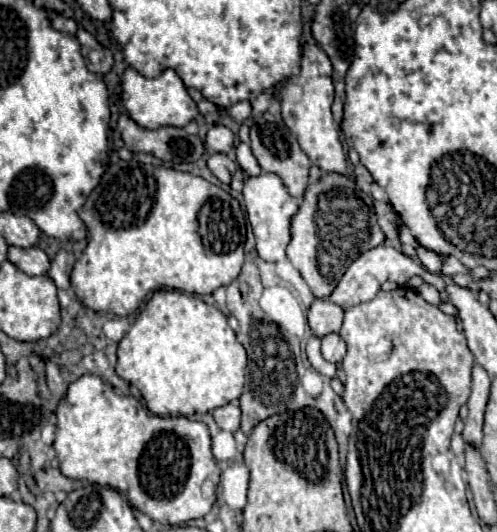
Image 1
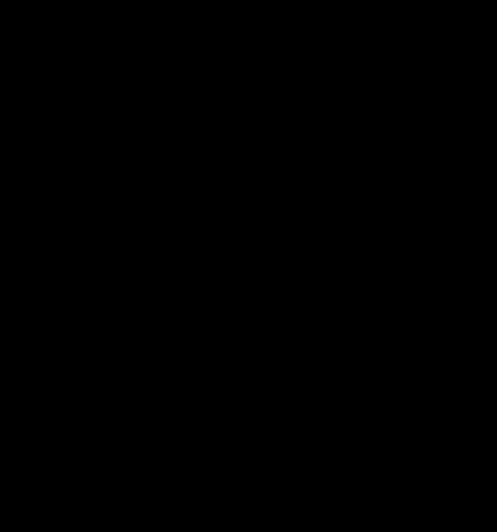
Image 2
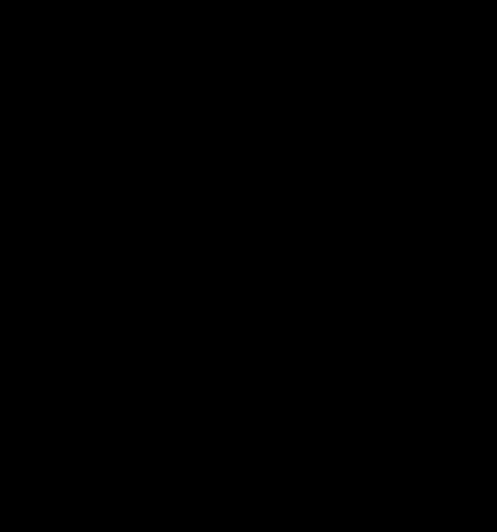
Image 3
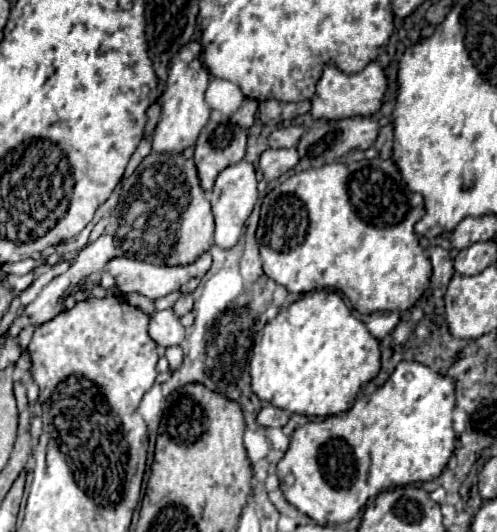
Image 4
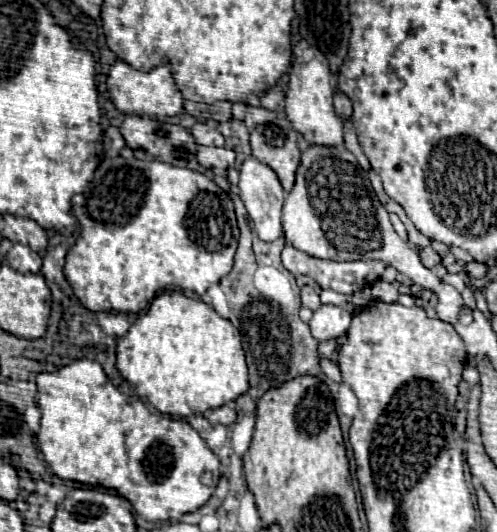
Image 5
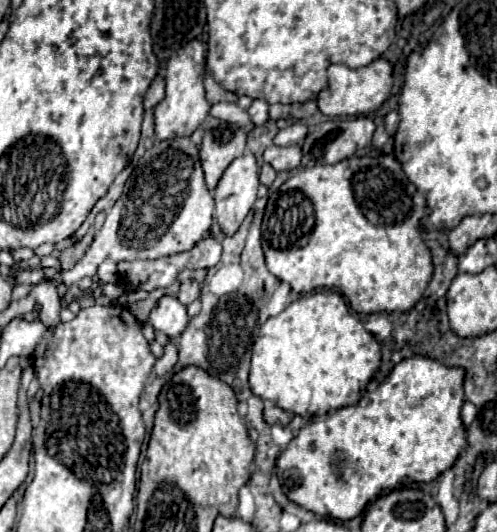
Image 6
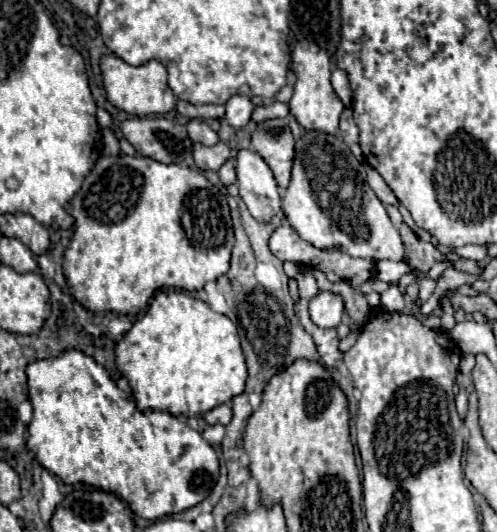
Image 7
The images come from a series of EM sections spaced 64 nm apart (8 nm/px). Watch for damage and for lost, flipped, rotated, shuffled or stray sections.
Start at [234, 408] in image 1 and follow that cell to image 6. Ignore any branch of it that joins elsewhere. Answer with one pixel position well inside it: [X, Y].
[273, 415]

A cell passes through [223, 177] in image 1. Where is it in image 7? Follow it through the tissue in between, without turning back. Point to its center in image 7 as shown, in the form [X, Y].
[205, 158]

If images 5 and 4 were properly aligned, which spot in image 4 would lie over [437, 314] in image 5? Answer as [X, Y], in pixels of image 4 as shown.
[59, 314]

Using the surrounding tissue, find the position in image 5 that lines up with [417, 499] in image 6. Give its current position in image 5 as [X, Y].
[79, 499]

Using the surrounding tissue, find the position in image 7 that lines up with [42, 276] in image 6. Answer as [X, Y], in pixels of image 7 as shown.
[454, 276]

